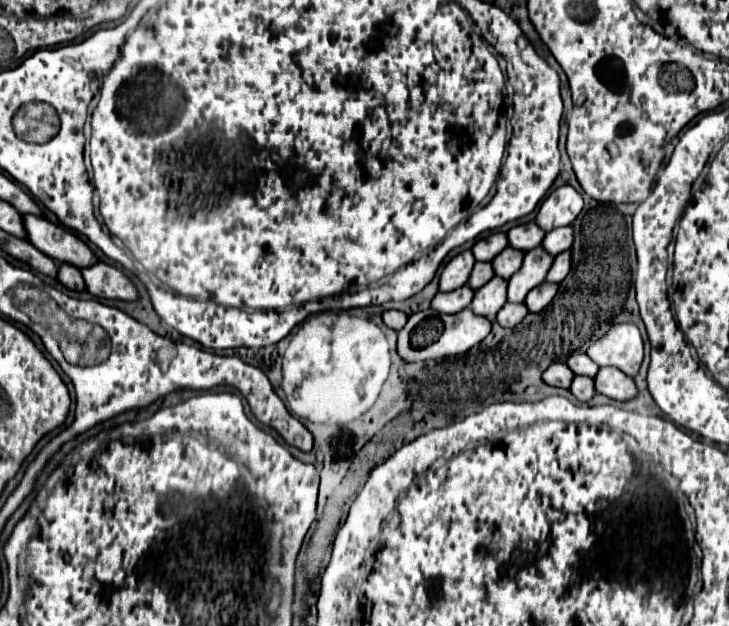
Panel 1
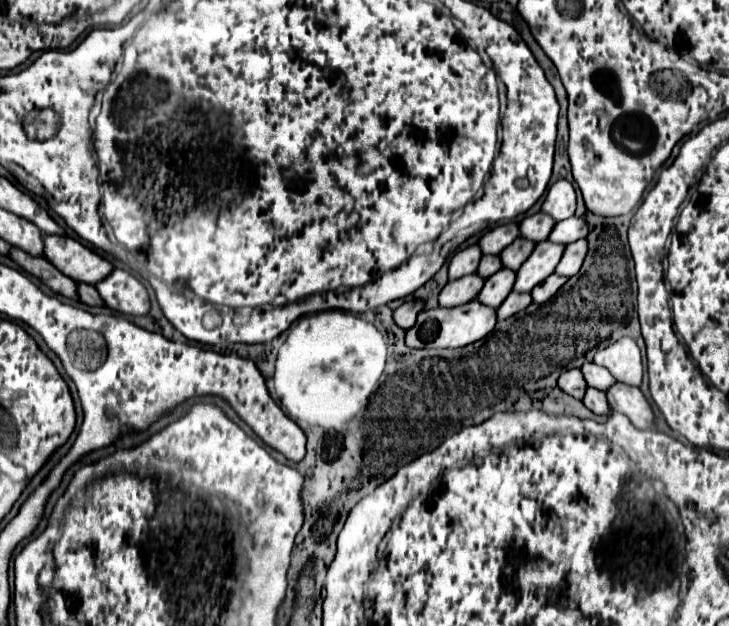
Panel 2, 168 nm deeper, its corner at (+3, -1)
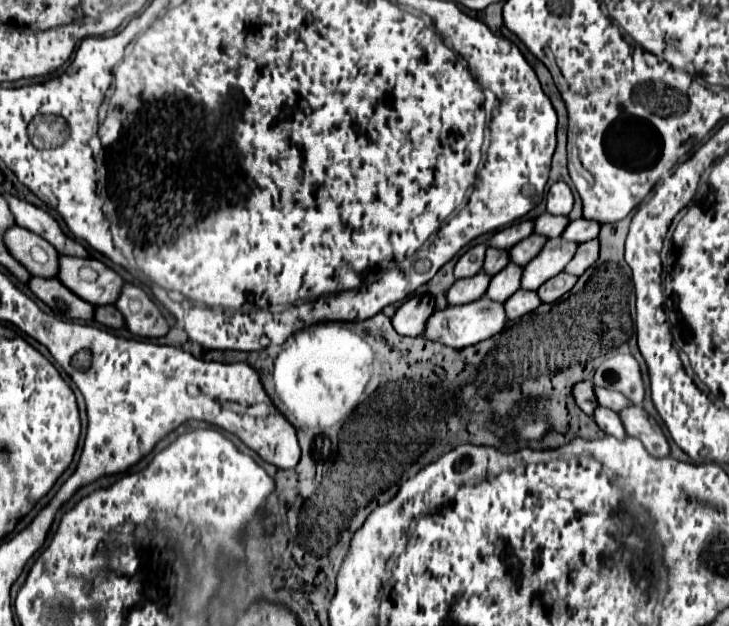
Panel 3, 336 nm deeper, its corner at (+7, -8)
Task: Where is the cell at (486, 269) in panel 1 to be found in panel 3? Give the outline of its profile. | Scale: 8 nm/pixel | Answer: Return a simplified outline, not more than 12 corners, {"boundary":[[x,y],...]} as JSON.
{"boundary":[[489,247],[483,261],[487,275],[497,275],[509,263],[509,253]]}

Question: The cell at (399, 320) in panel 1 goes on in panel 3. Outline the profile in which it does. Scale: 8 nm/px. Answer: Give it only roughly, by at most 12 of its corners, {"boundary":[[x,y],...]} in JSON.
{"boundary":[[429,293],[407,299],[391,323],[399,335],[417,337],[435,311]]}

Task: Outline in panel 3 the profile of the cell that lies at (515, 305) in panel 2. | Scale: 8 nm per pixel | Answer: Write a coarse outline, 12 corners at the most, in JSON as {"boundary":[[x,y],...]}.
{"boundary":[[517,291],[505,301],[507,319],[541,305],[535,291]]}

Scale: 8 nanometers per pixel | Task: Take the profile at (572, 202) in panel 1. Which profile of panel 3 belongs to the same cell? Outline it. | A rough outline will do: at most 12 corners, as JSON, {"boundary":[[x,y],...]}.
{"boundary":[[567,183],[551,185],[547,213],[569,215],[573,193]]}

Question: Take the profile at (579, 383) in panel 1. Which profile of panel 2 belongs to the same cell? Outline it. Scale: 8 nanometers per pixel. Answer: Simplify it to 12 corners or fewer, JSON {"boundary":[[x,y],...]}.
{"boundary":[[587,388],[583,398],[591,412],[609,414],[607,396],[601,390]]}

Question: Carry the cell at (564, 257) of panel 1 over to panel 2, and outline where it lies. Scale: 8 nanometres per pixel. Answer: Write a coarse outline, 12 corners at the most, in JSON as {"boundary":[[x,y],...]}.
{"boundary":[[587,238],[567,246],[555,272],[575,276],[587,256]]}

